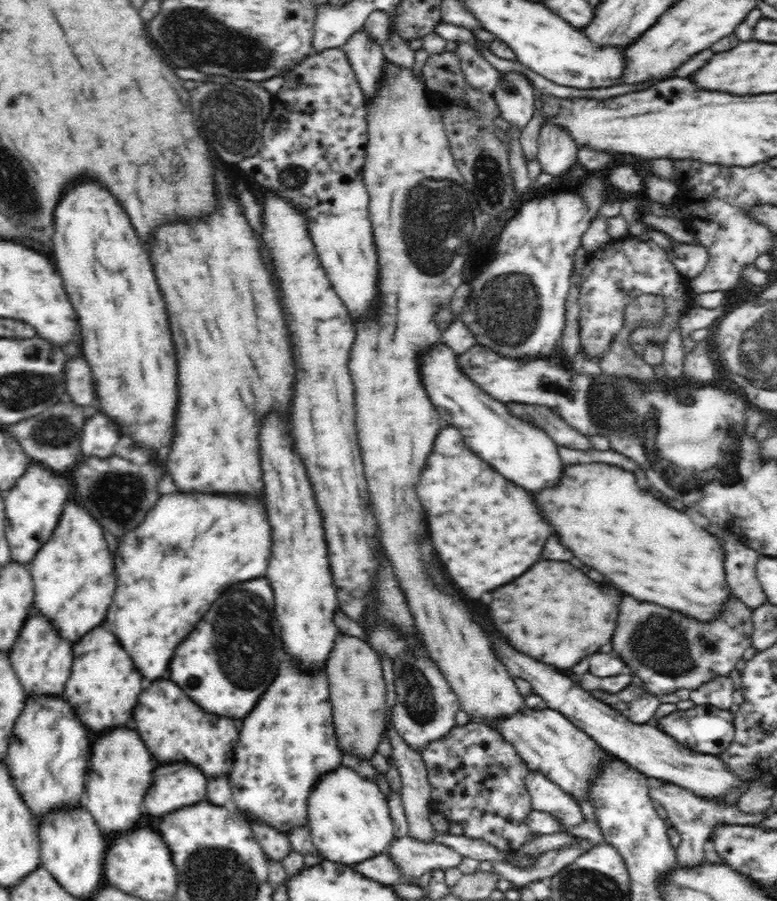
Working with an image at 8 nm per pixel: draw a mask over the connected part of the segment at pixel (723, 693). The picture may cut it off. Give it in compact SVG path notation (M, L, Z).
M719 676L692 689L689 699L696 705L712 705L722 710L729 710L735 688L734 681L729 676Z

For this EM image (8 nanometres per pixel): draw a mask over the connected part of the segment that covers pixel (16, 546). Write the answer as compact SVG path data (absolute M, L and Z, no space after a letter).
M32 462L26 468L24 476L18 478L16 483L3 497L6 517L5 535L10 547L11 560L29 566L36 552L48 542L48 538L56 530L64 504L73 493L68 480L56 476L54 471L36 462Z

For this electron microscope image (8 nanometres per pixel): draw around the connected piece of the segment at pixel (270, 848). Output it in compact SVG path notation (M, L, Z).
M243 814L243 818L246 818L247 822L250 823L252 833L256 841L261 845L268 860L282 862L283 858L293 850L290 840L284 833L278 833L278 830L263 822L251 820L251 818L245 816L245 814Z

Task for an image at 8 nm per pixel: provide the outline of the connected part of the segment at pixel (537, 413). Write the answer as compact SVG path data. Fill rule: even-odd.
M510 402L507 407L510 415L543 430L552 437L558 446L566 446L566 448L573 448L574 450L593 449L589 435L578 433L560 417L560 414L552 411L551 408L536 404L518 404L517 402Z

